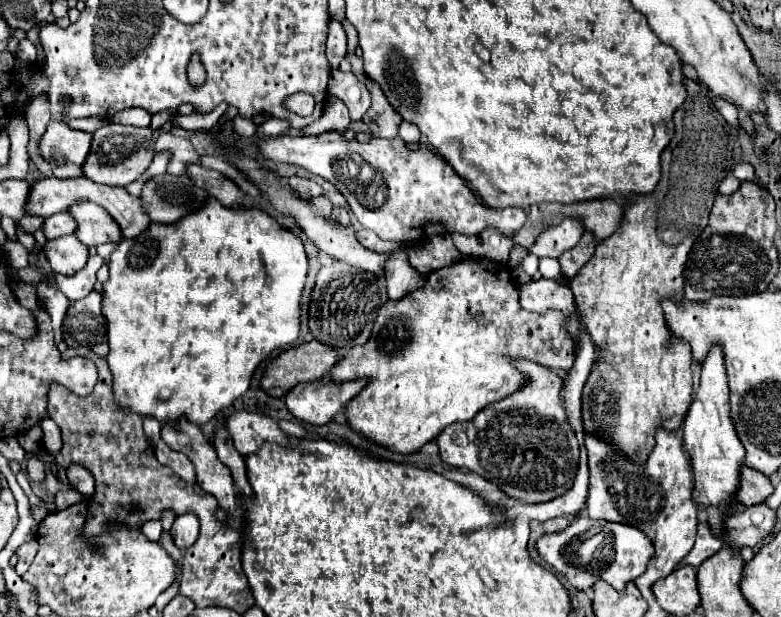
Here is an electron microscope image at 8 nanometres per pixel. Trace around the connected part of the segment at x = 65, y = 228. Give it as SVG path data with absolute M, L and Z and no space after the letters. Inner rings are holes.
M67 212L53 214L45 220L43 232L45 232L47 240L53 240L53 238L65 236L65 234L73 234L75 232L75 220L71 216L67 216Z

